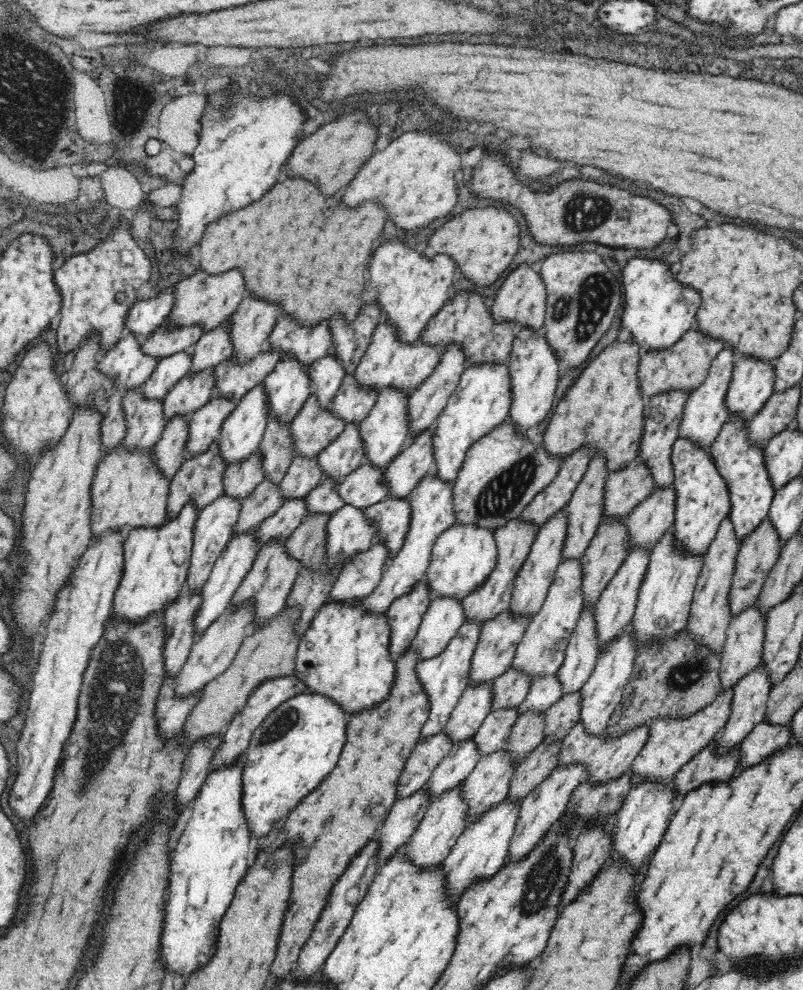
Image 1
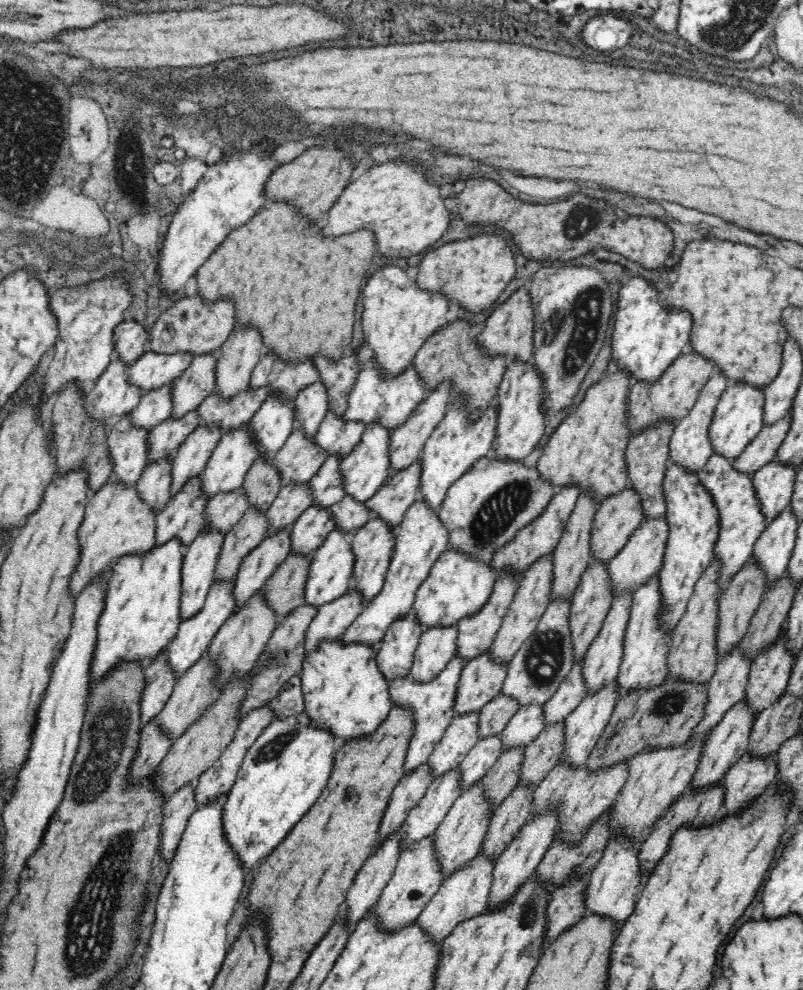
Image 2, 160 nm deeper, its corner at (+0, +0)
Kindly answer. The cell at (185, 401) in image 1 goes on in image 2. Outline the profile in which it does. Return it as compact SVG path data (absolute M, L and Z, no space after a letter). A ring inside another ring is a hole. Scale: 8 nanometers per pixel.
M197 411L189 412L183 419L168 419L153 428L146 436L146 459L148 463L168 461L172 464L178 448L184 444L191 432L198 428Z

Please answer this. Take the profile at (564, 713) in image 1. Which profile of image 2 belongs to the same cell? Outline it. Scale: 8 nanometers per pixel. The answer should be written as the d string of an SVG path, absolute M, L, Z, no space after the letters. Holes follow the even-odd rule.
M564 722L548 725L523 751L516 787L535 788L558 764L564 746Z

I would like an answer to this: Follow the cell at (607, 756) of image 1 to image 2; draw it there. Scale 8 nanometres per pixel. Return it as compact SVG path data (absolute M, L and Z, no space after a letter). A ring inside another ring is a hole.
M558 762L533 791L529 820L544 814L553 814L556 817L553 841L560 841L566 847L577 847L585 838L585 832L589 831L591 824L609 812L626 782L628 770L629 763L620 763L603 771L590 773L586 766L568 769L566 765Z

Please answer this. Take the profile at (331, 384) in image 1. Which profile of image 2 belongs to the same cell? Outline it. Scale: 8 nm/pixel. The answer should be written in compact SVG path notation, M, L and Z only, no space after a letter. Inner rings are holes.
M318 380L307 386L293 400L295 428L300 427L306 439L312 439L328 412L328 395Z

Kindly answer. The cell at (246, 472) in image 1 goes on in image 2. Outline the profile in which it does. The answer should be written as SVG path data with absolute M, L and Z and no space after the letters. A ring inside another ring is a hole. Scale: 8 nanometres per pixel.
M240 491L217 494L208 501L205 509L205 522L202 532L219 532L226 538L234 530L234 526L240 522L242 516L249 510L246 495Z

